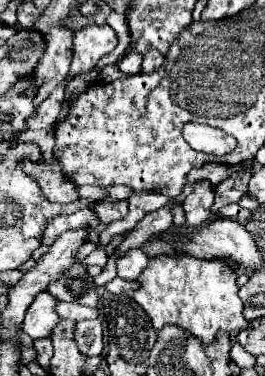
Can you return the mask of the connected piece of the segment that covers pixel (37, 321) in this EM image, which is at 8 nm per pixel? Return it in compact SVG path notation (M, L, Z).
M42 292L34 298L30 308L26 310L26 318L22 324L22 330L32 338L50 338L54 326L60 322L60 316L56 314L58 300L50 296L48 292Z

